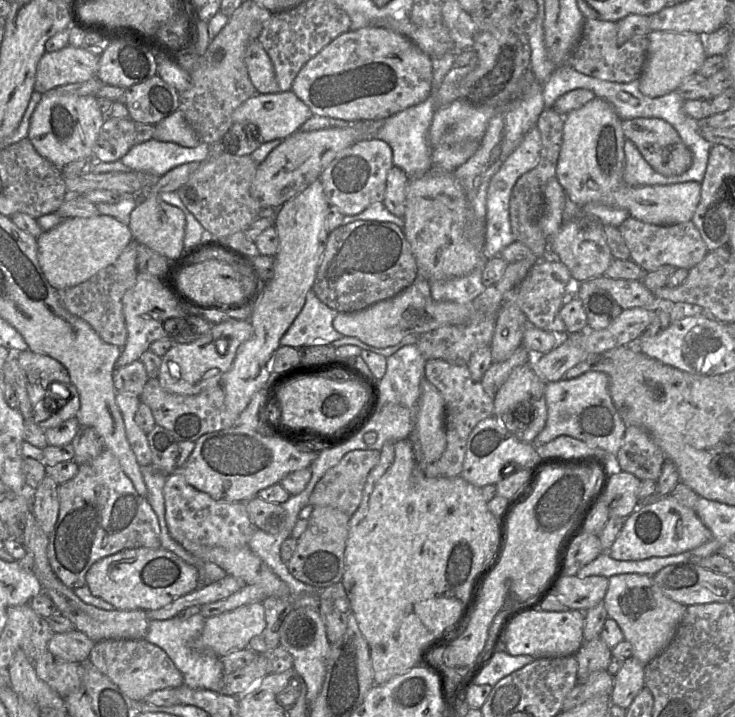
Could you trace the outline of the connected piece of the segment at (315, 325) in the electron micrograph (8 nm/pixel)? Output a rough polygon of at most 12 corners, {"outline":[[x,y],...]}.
{"outline":[[311,289],[280,340],[299,348],[344,337],[333,327],[339,312]]}

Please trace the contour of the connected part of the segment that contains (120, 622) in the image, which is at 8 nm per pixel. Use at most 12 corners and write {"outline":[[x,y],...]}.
{"outline":[[56,576],[42,591],[92,641],[143,639],[143,610],[103,610]]}

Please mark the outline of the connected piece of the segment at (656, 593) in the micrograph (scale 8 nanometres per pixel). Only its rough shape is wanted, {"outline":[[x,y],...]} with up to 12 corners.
{"outline":[[652,576],[608,578],[603,602],[644,666],[687,608]]}

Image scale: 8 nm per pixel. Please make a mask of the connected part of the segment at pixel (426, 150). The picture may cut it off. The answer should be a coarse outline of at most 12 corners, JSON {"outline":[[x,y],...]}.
{"outline":[[435,95],[388,117],[375,138],[409,178],[432,169]]}

